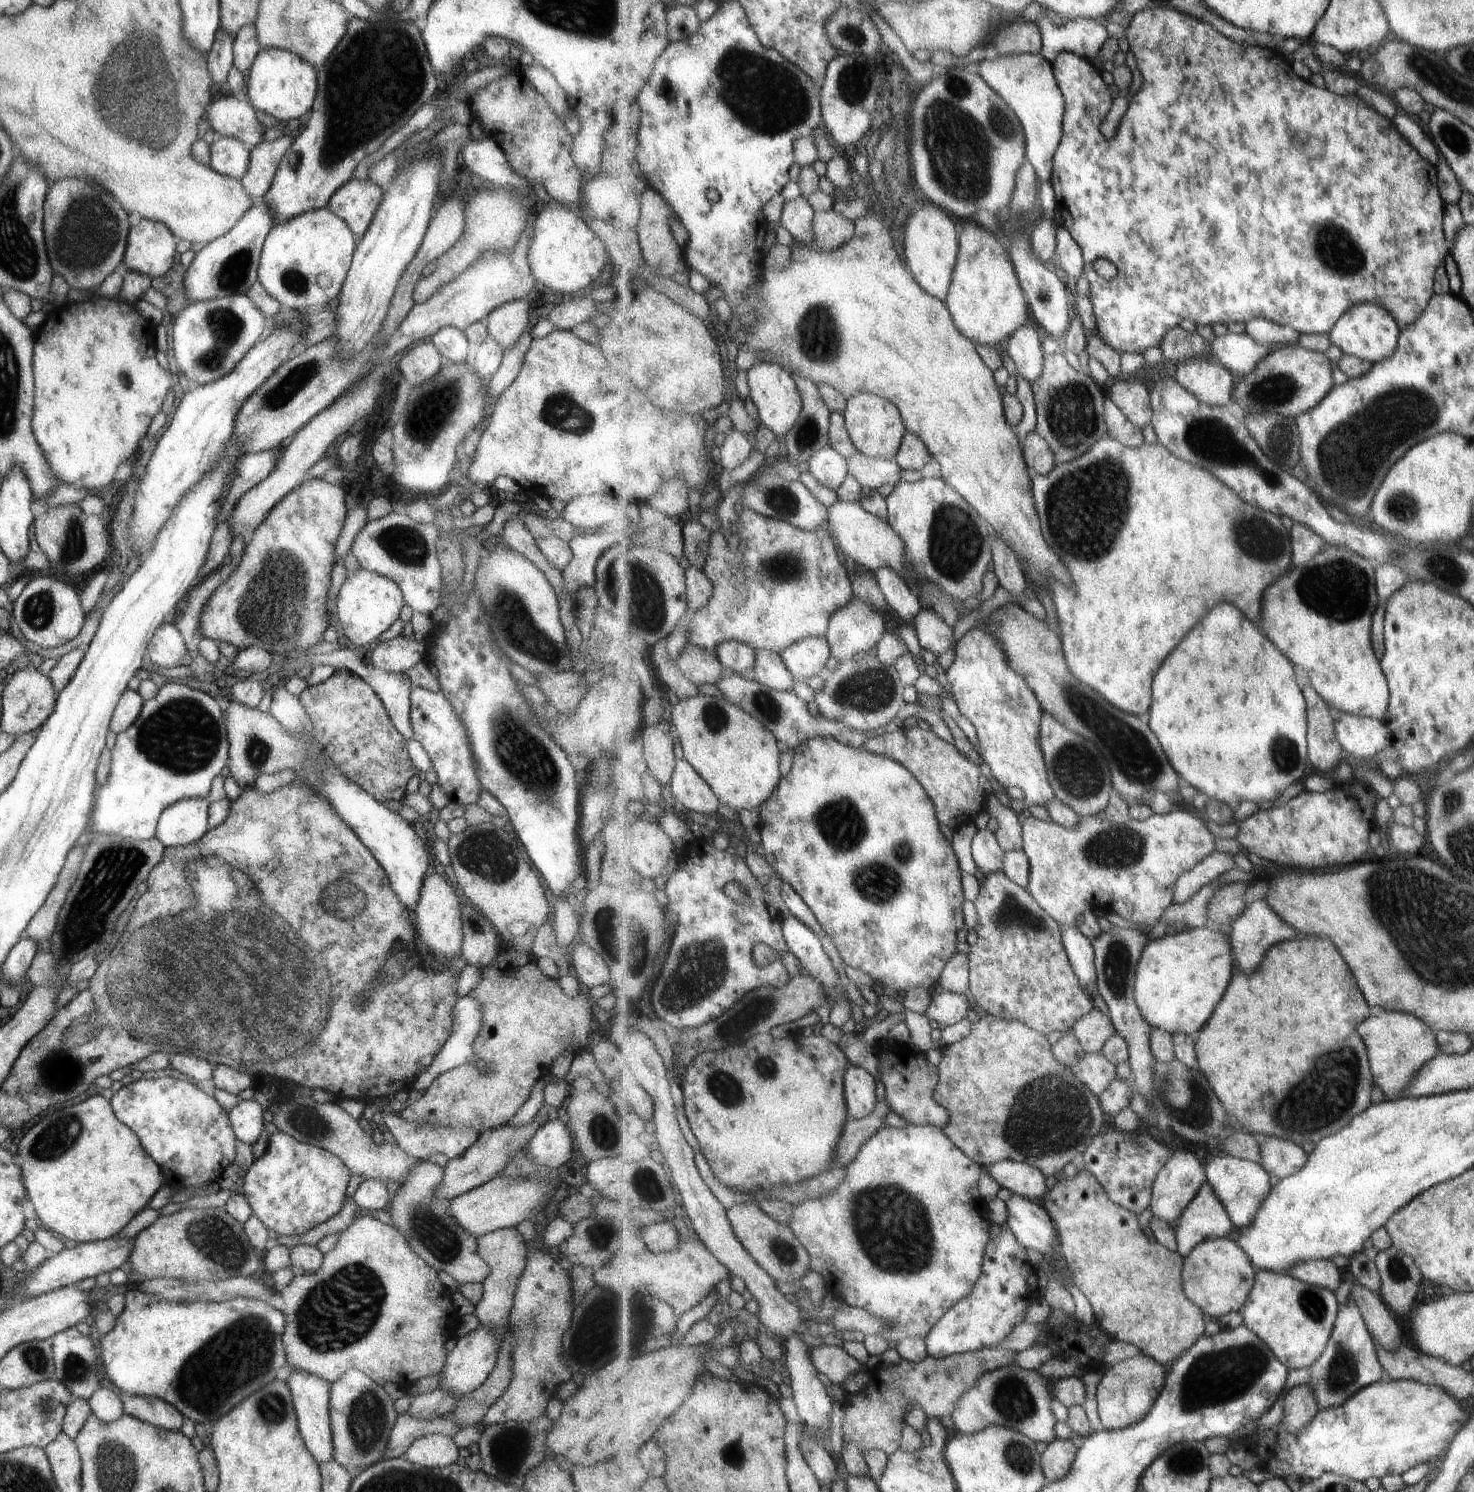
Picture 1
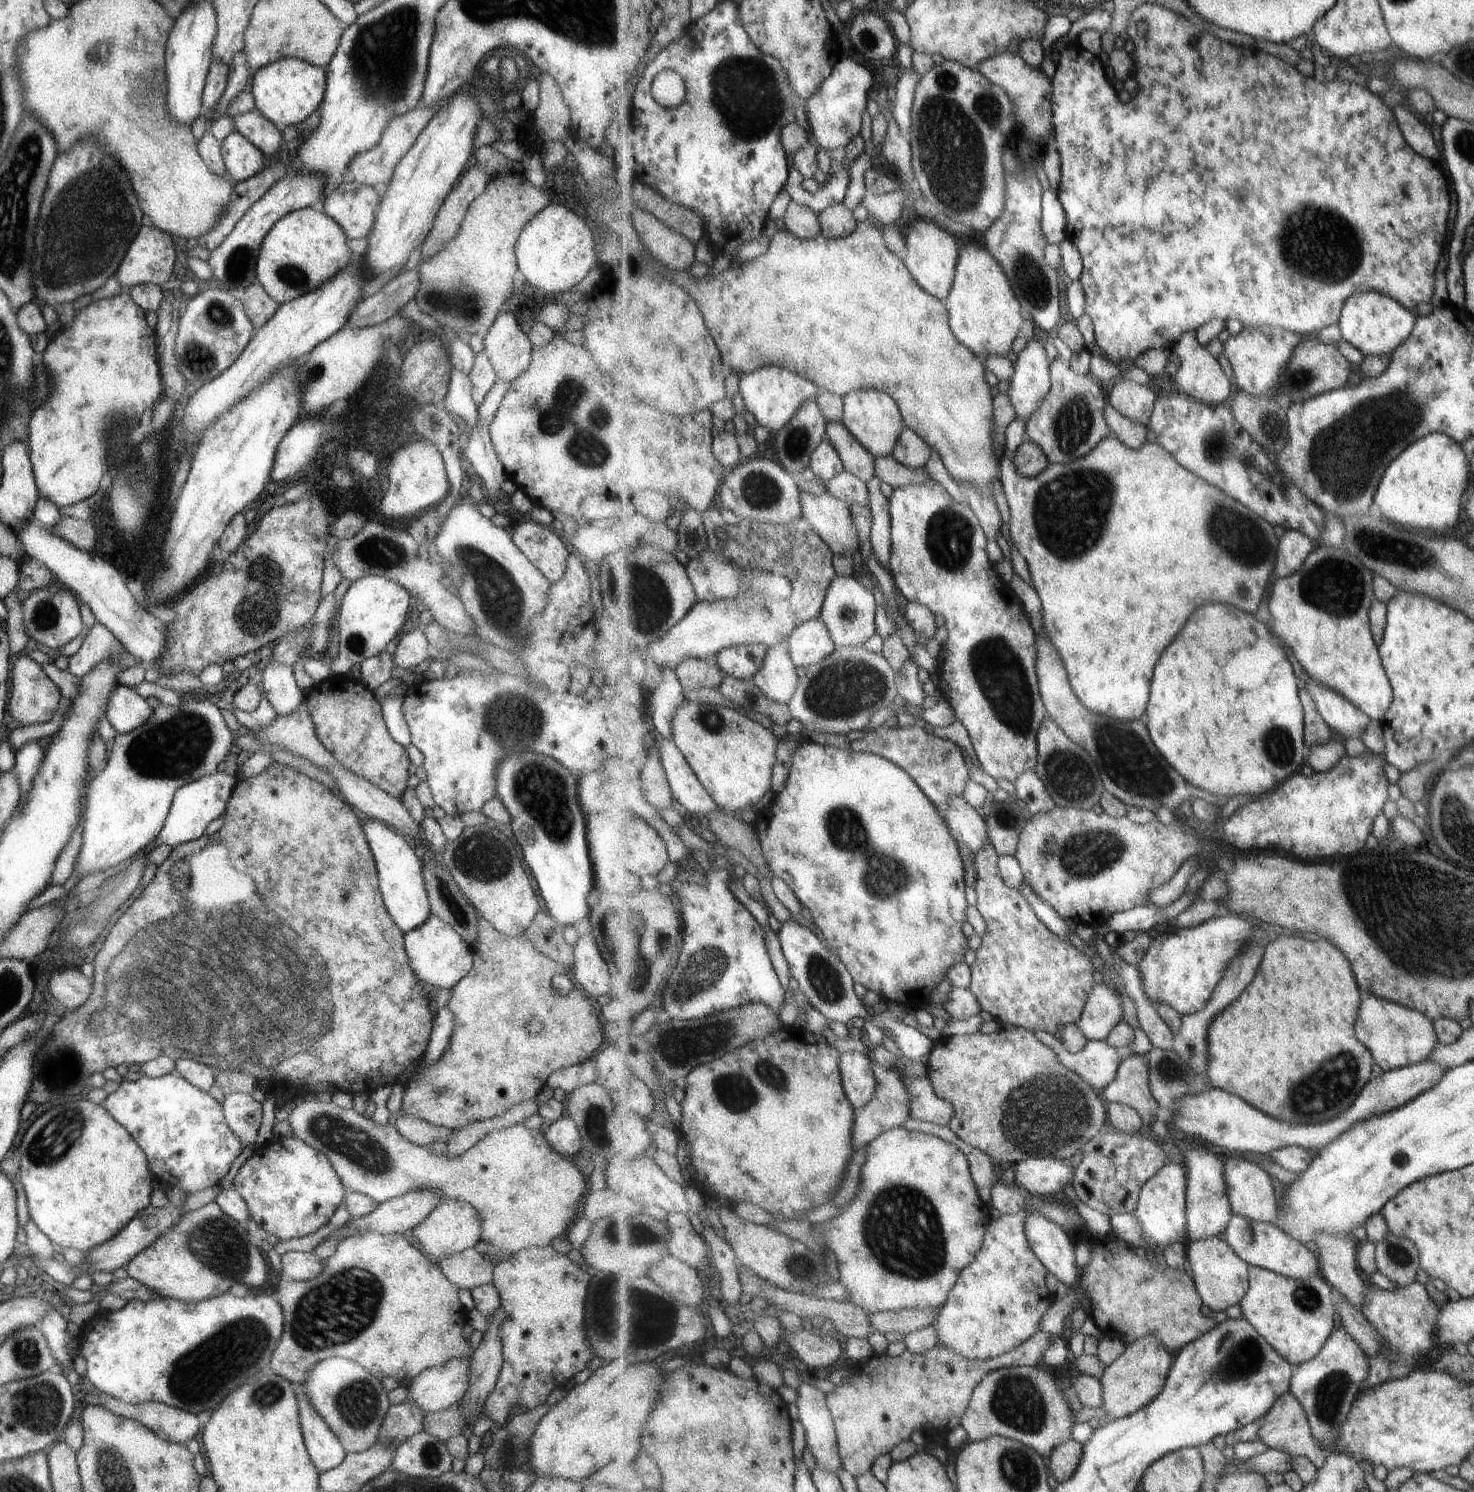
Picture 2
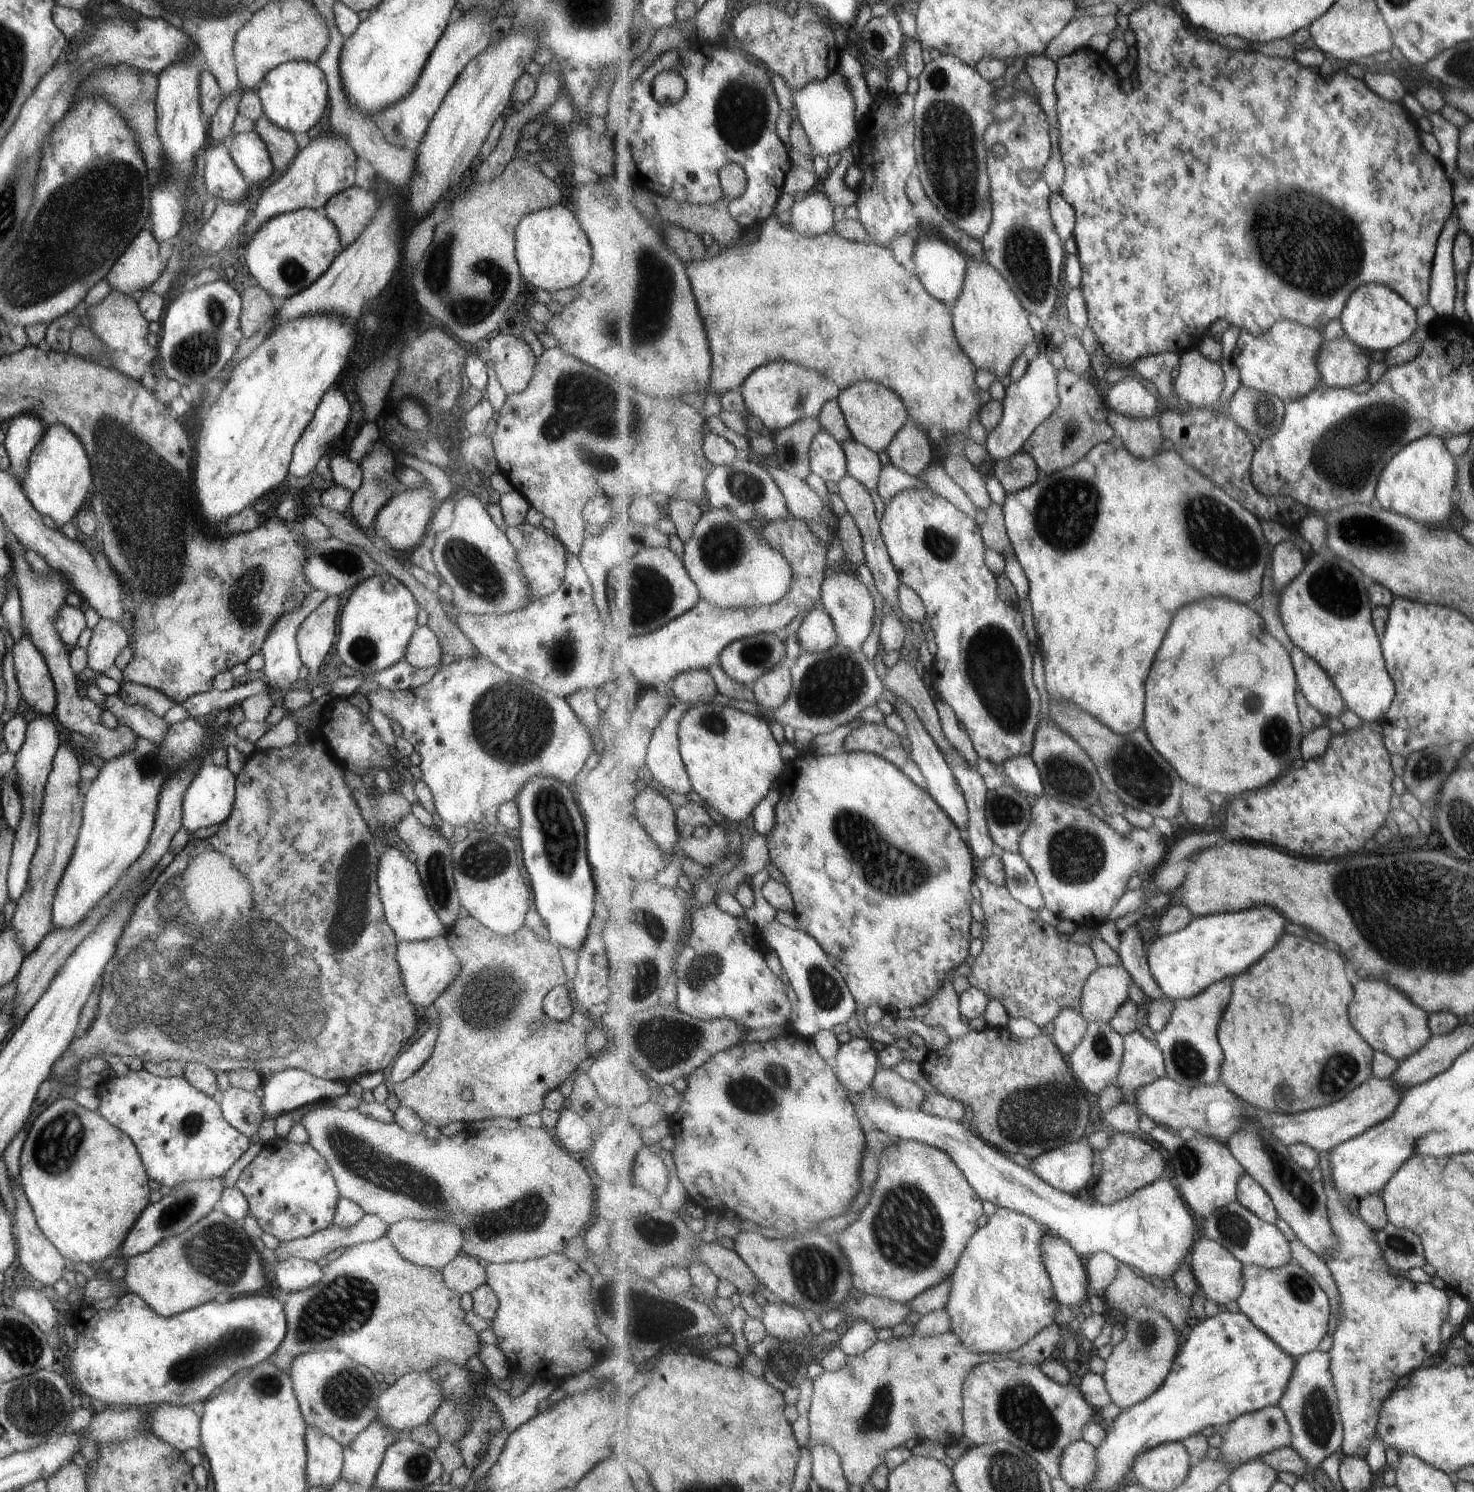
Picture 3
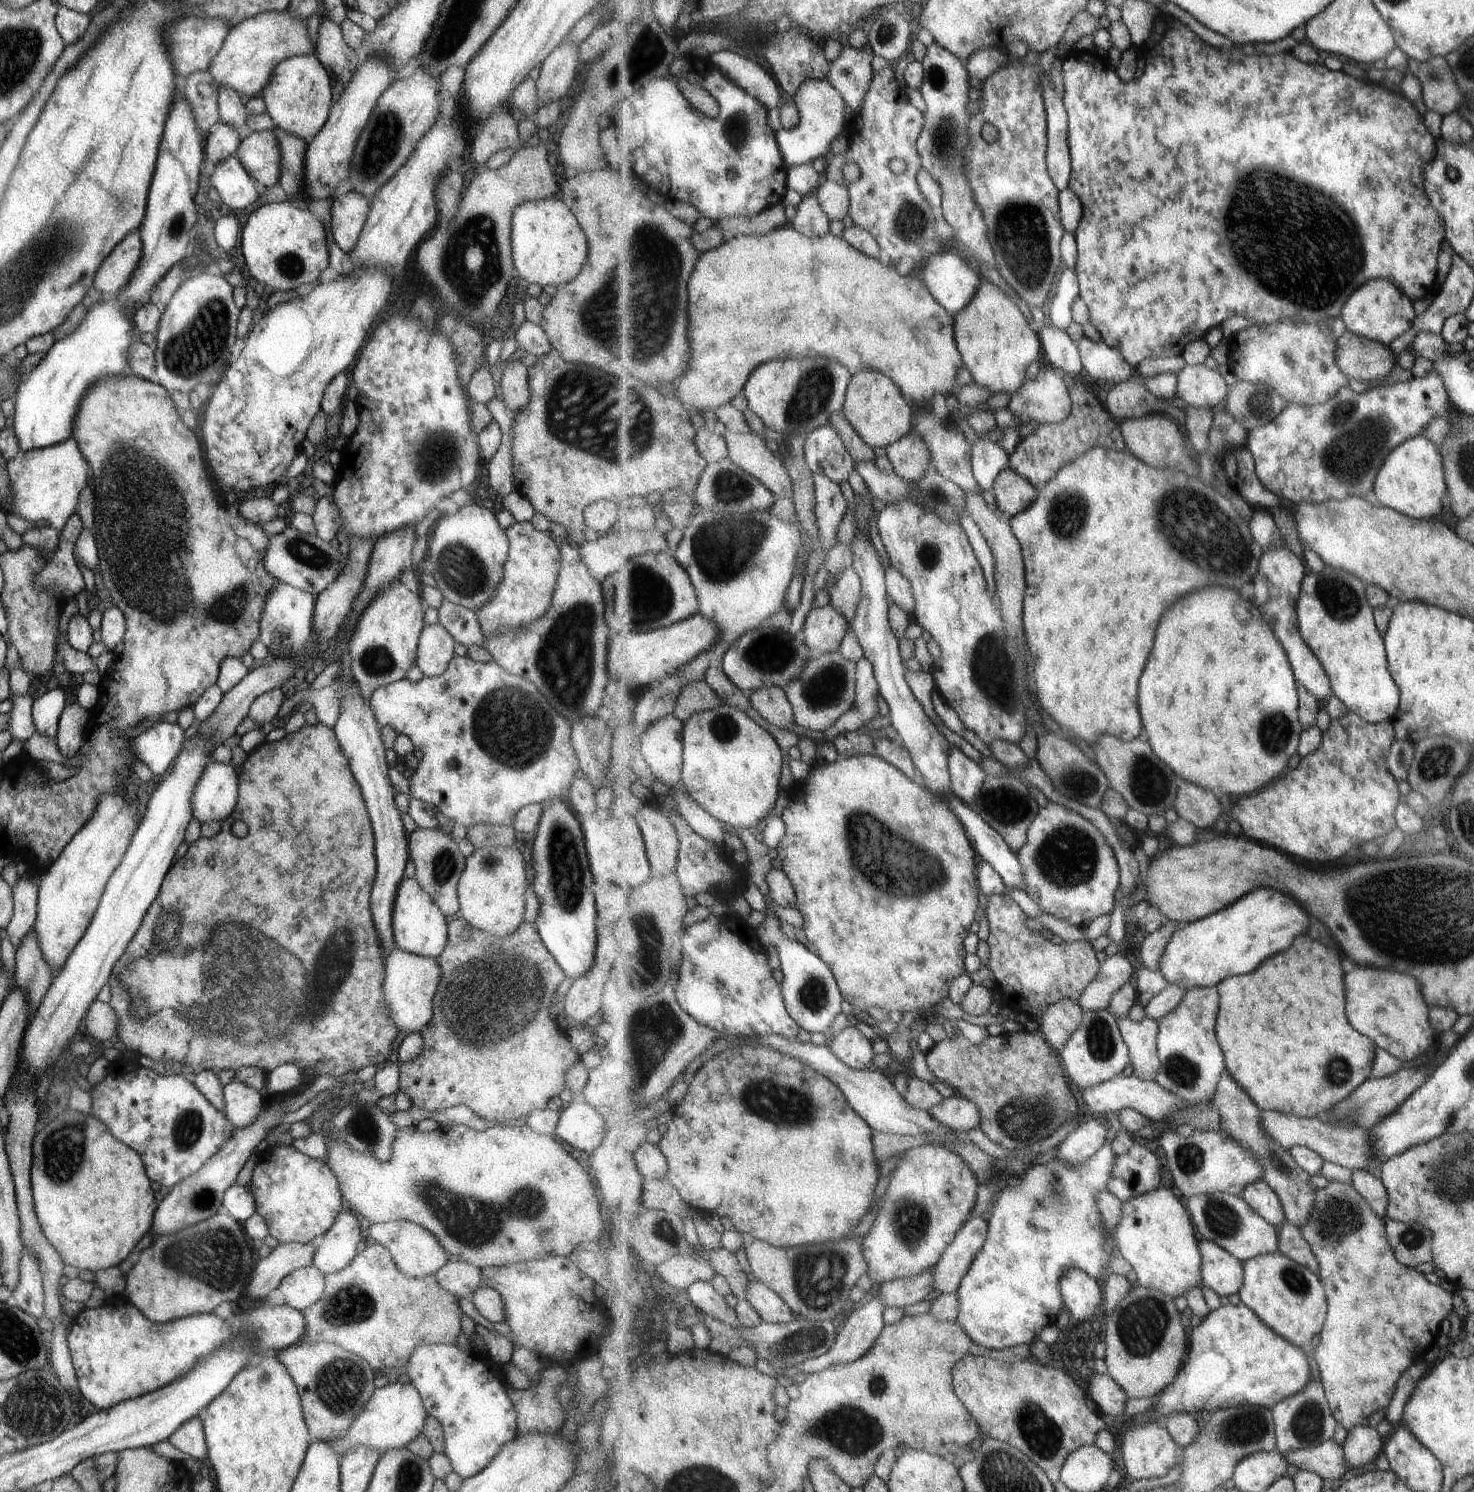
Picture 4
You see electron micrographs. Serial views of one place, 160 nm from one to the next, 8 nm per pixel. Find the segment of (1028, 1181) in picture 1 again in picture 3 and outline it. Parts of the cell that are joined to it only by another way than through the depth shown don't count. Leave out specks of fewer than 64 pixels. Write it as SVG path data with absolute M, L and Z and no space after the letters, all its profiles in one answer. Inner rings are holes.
M1085 1139L1046 1152L1029 1168L1066 1193L1082 1195L1093 1176L1094 1149Z

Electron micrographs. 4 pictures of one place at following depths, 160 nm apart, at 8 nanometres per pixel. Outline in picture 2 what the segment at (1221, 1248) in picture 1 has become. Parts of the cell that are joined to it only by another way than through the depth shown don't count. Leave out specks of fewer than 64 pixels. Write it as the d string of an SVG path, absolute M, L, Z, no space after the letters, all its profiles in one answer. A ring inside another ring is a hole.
M1209 1237L1188 1243L1188 1261L1192 1269L1192 1279L1204 1304L1215 1312L1226 1312L1228 1308L1239 1305L1250 1289L1249 1267L1229 1246L1223 1237Z

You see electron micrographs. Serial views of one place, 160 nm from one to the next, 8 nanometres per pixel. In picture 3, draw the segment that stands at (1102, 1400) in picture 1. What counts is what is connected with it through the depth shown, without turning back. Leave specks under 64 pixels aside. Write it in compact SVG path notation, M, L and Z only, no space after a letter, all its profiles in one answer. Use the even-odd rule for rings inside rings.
M1141 1307L1132 1319L1125 1322L1124 1338L1113 1347L1103 1374L1112 1402L1123 1411L1151 1398L1165 1386L1179 1355L1179 1338L1175 1331L1166 1316L1147 1307Z

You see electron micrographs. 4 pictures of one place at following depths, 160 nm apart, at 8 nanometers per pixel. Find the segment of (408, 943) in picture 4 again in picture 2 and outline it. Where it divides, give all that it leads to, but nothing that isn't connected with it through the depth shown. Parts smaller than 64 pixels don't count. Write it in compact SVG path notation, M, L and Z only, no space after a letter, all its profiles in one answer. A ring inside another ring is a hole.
M358 814L357 820L361 822L362 834L365 835L373 855L378 885L386 911L403 934L424 923L430 913L422 875L423 860L415 855L411 840L395 832L389 825L361 814Z

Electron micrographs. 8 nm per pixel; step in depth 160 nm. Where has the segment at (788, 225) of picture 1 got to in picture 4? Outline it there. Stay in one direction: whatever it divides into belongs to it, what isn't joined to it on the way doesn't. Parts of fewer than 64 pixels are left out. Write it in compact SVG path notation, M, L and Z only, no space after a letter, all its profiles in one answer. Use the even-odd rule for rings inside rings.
M814 194L804 197L796 207L796 213L791 226L794 226L803 236L820 239L829 234L830 218L821 208Z

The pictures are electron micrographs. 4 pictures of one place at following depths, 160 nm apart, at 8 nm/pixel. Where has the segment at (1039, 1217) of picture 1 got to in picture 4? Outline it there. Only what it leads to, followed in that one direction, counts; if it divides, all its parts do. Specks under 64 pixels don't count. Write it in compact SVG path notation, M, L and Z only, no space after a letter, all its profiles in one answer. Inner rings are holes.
M1069 1270L1061 1280L1065 1307L1079 1324L1093 1321L1105 1302L1102 1284L1083 1270Z

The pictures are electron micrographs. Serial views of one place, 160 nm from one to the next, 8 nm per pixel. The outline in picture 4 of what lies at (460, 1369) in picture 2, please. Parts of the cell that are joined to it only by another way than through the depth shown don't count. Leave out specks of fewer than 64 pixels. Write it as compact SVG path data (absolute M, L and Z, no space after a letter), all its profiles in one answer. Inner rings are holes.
M400 1379L376 1388L359 1416L349 1424L345 1434L325 1440L325 1444L331 1444L333 1452L337 1452L339 1458L345 1458L345 1452L353 1452L353 1448L357 1446L371 1448L379 1456L383 1456L385 1452L403 1448L409 1444L409 1440L417 1438L422 1433L425 1418L426 1412L417 1389L407 1380Z

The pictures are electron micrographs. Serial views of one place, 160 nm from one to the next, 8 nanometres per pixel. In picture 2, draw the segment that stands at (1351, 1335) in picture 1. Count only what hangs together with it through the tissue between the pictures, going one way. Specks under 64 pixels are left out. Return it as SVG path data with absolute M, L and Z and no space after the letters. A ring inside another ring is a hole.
M1343 1326L1332 1332L1315 1359L1295 1367L1290 1391L1301 1401L1313 1436L1325 1452L1336 1443L1340 1428L1347 1422L1356 1398L1369 1377L1369 1356Z

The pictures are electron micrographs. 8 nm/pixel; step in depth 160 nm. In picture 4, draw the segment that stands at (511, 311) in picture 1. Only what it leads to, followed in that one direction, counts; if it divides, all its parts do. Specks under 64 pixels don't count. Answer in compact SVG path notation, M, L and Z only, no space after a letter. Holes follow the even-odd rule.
M519 360L508 361L502 368L500 388L502 403L514 415L529 400L527 367Z

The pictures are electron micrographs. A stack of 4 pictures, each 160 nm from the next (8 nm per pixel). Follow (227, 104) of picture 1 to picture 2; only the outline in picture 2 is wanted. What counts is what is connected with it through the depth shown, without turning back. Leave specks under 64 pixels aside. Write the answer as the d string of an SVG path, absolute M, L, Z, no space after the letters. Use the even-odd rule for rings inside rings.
M257 108L232 116L232 127L261 152L263 158L273 154L281 142L281 130Z

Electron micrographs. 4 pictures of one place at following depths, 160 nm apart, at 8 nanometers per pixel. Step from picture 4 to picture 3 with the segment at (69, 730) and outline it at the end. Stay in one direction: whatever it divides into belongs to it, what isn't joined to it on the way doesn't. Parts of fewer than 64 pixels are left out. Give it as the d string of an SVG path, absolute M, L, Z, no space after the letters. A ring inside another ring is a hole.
M69 738L67 744L61 742L52 761L51 772L47 776L43 788L43 797L40 814L37 818L38 838L36 850L29 864L29 876L25 890L21 892L19 900L15 902L15 910L11 916L10 925L15 932L17 942L20 944L24 957L37 946L40 940L47 936L54 928L50 916L52 915L51 900L59 878L73 852L77 839L77 832L81 828L83 795L80 791L82 784L79 775L79 766L83 756L73 750Z

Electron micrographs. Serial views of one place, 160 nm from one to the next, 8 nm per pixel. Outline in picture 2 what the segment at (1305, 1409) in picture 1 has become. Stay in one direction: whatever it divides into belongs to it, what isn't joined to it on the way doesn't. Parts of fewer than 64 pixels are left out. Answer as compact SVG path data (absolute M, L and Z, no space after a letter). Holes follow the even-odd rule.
M1291 1391L1286 1392L1276 1400L1272 1410L1264 1416L1261 1422L1263 1422L1263 1425L1259 1430L1259 1439L1269 1448L1286 1452L1290 1456L1307 1457L1319 1469L1325 1466L1328 1454L1318 1445L1313 1436L1307 1413L1301 1401Z

